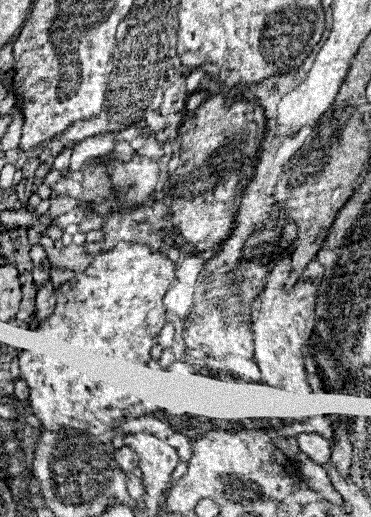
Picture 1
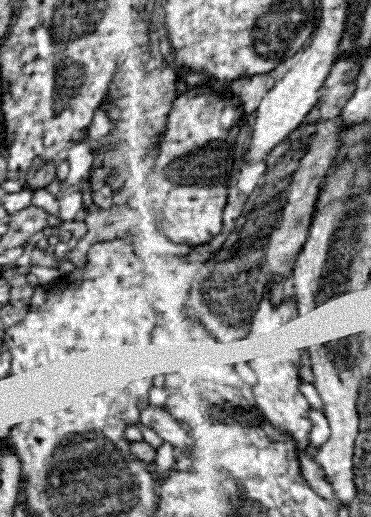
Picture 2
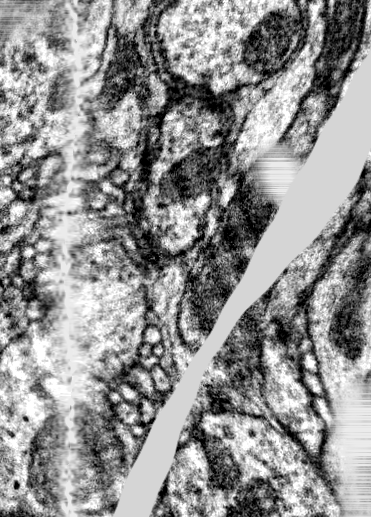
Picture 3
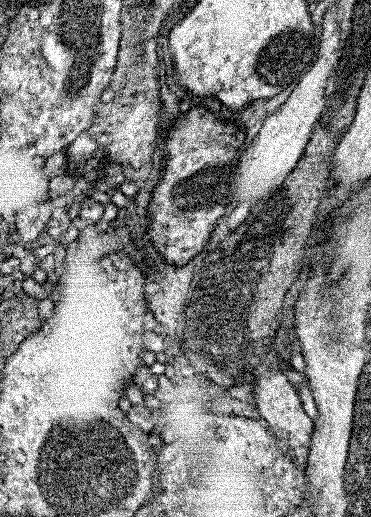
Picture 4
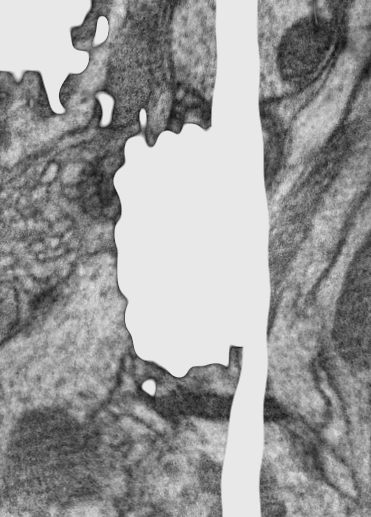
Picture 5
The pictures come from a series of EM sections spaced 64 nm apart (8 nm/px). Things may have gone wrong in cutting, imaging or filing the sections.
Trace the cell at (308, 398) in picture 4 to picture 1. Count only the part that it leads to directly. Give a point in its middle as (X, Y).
(313, 445)

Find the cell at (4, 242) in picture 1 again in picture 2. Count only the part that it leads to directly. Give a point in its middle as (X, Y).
(9, 256)

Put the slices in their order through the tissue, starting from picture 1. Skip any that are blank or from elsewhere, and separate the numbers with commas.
1, 5, 2, 3, 4

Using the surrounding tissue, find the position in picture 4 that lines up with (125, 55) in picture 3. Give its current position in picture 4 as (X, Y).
(137, 67)

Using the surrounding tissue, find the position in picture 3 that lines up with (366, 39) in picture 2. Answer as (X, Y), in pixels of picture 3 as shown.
(354, 43)

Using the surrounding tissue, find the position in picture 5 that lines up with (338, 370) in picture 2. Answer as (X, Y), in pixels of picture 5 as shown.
(350, 364)

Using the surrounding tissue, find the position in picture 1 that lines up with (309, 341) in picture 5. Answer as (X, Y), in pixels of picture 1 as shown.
(298, 324)

